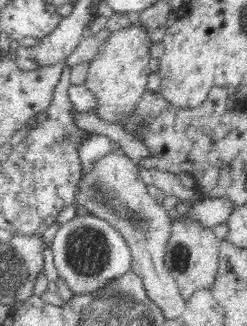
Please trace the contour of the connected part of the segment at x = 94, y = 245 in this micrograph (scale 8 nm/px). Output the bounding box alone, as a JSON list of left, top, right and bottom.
[52,214,133,293]

